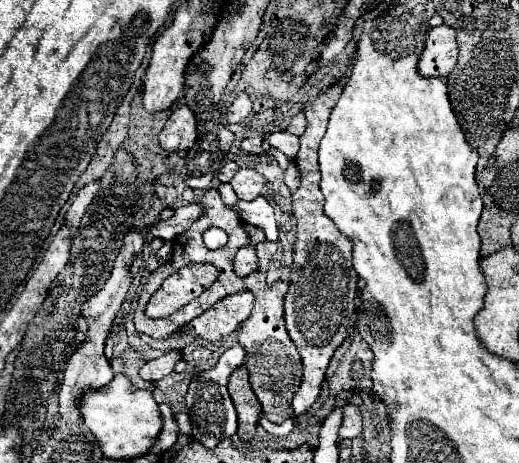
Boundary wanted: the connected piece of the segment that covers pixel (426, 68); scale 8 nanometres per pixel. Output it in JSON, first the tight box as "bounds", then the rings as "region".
{"bounds":[418,25,458,77],"region":[[[440,25],[428,31],[426,47],[418,63],[418,71],[428,77],[448,77],[456,67],[458,45],[454,29]]]}

